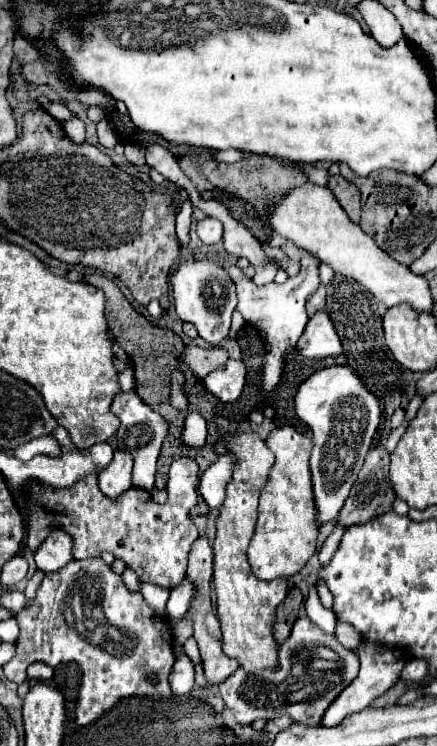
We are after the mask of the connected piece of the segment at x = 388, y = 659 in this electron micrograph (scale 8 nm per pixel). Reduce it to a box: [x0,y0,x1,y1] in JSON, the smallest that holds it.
[320,642,406,726]

